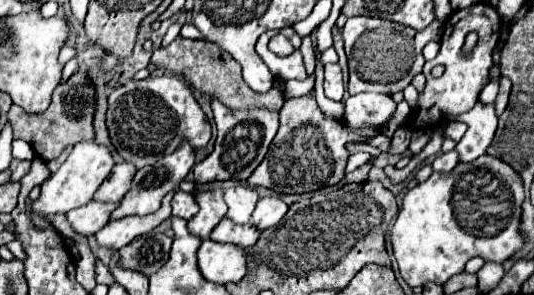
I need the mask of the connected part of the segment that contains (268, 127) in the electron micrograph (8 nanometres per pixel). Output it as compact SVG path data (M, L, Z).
M211 98L213 108L213 120L217 126L217 138L213 152L193 166L195 182L213 182L213 180L247 180L253 170L261 164L261 160L267 154L267 148L271 140L277 134L279 128L279 114L271 112L267 108L243 108L243 110L231 110L225 104L221 104L217 98Z

